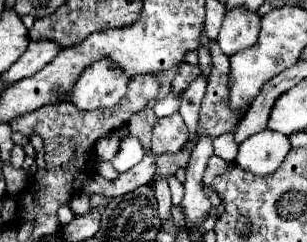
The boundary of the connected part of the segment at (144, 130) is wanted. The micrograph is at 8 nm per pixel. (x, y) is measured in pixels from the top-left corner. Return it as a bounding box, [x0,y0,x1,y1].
[127,107,157,153]

